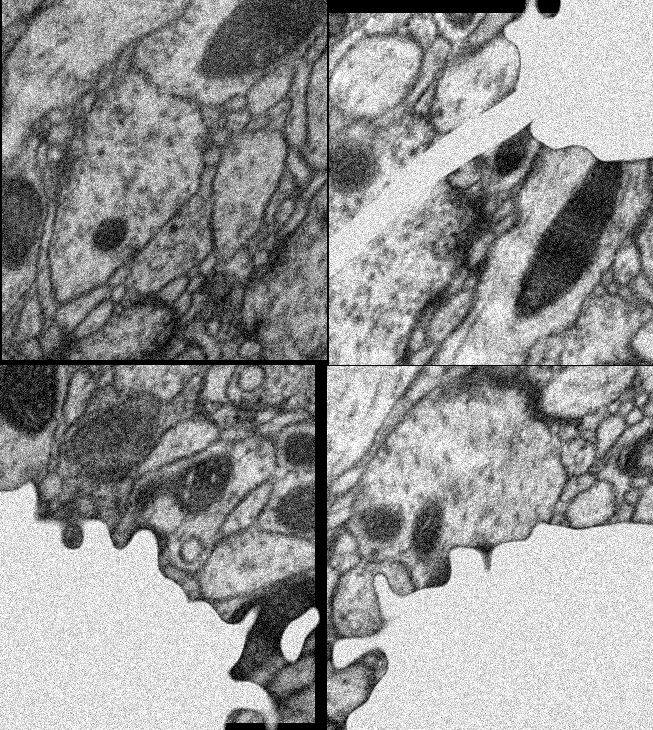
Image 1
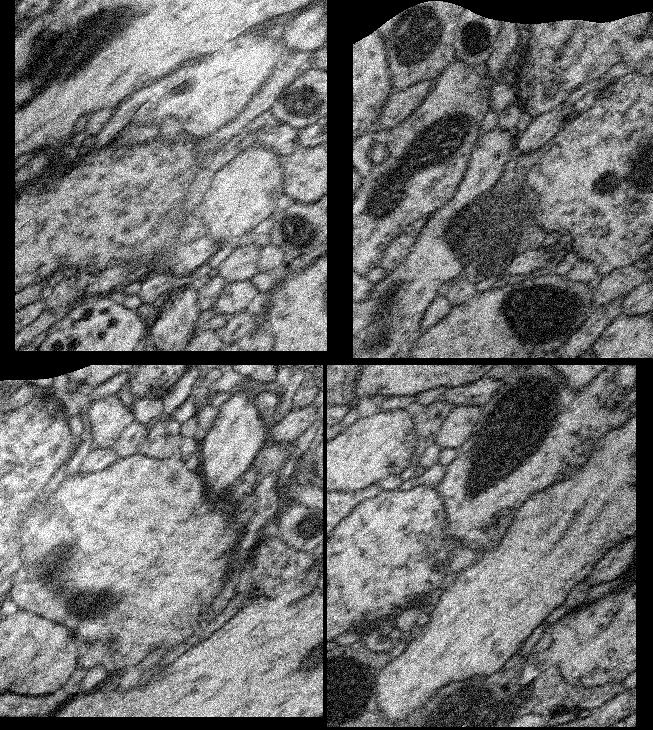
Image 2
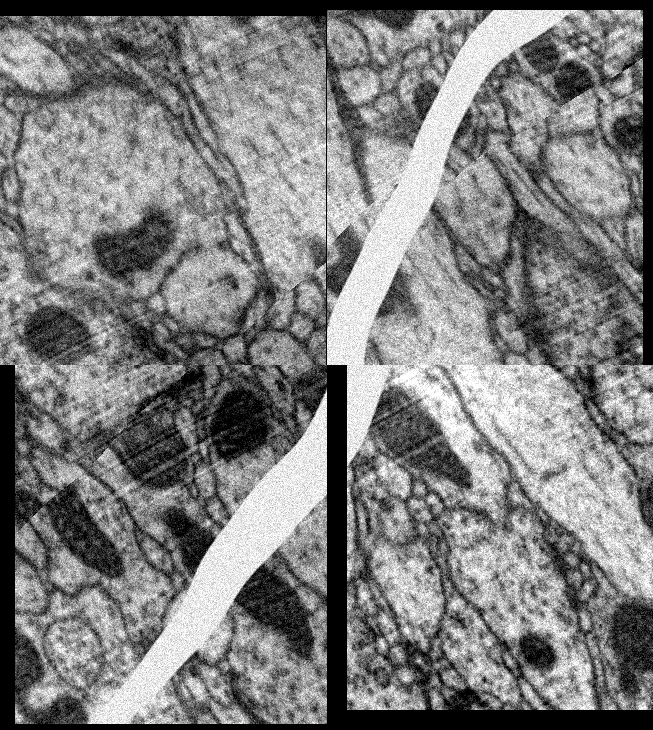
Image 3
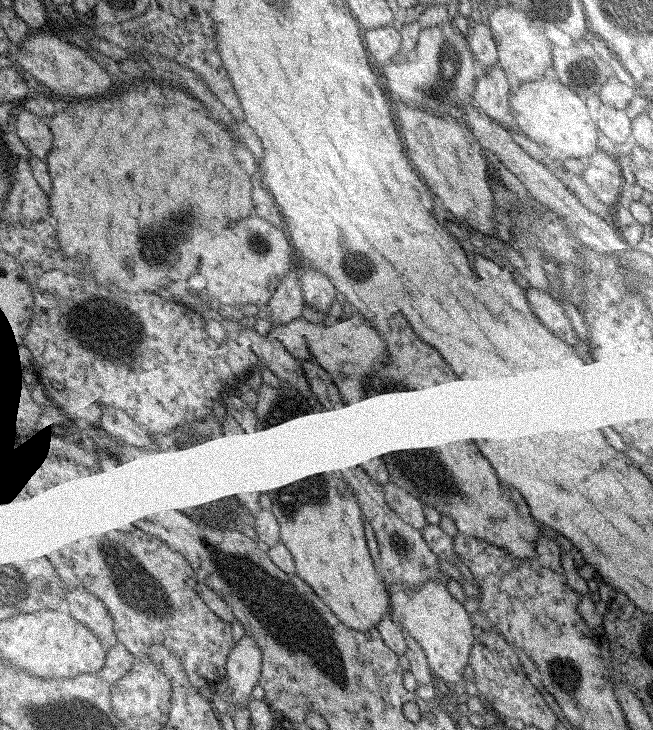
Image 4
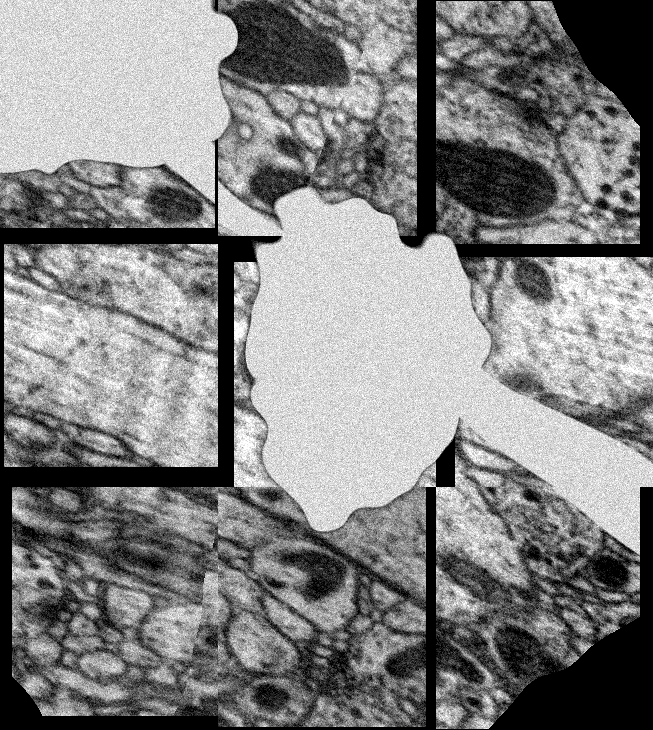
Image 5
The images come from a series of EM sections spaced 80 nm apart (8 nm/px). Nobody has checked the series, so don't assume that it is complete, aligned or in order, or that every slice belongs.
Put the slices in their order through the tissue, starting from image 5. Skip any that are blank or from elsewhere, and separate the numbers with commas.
5, 4, 3, 2, 1

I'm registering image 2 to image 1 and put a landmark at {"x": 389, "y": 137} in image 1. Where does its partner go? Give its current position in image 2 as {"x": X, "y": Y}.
{"x": 189, "y": 178}

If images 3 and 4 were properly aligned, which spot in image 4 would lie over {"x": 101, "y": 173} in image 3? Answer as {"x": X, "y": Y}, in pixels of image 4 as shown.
{"x": 134, "y": 162}

